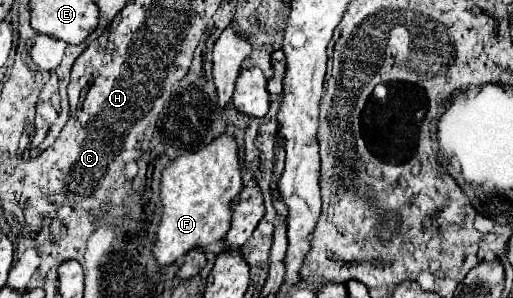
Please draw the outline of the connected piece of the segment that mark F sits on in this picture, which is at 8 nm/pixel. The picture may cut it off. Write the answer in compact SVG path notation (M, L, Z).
M221 133L199 151L171 161L161 177L163 217L157 229L153 255L159 265L171 265L193 247L207 247L225 239L231 225L231 203L243 191L237 139Z

